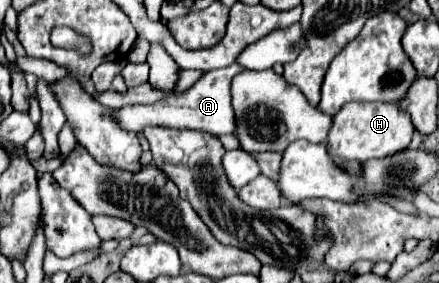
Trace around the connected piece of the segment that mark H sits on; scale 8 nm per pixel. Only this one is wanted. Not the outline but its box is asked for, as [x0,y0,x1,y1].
[328,102,414,160]

